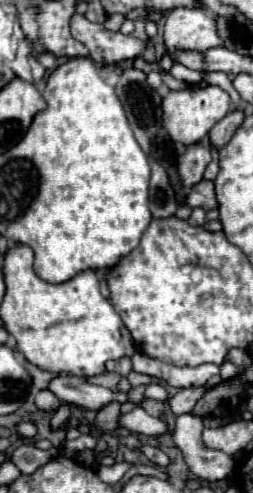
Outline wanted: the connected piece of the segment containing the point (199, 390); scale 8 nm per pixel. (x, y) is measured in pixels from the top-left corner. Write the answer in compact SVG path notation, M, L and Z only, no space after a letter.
M187 387L187 389L181 389L175 397L169 399L171 403L171 411L175 415L183 415L183 413L191 413L195 403L201 399L201 395L205 393L207 389L205 387Z

